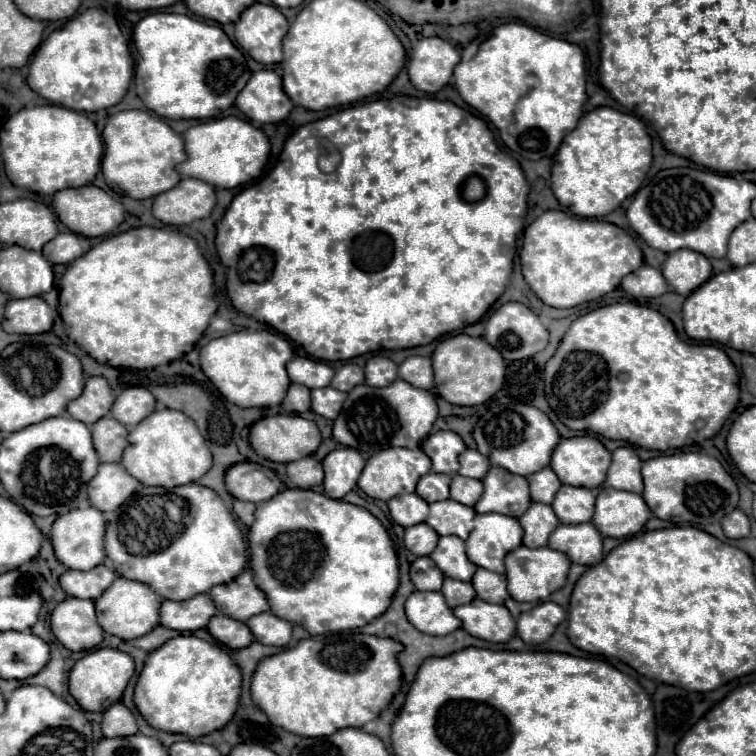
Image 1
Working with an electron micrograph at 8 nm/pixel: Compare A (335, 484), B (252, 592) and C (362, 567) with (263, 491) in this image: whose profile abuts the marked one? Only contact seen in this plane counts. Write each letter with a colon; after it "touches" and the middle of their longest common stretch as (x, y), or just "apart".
A: apart
B: apart
C: touches (272, 497)

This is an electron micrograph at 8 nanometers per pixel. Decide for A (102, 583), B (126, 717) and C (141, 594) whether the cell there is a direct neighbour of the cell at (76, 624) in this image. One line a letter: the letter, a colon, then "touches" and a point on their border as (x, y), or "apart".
A: touches (80, 598)
B: apart
C: touches (96, 618)

